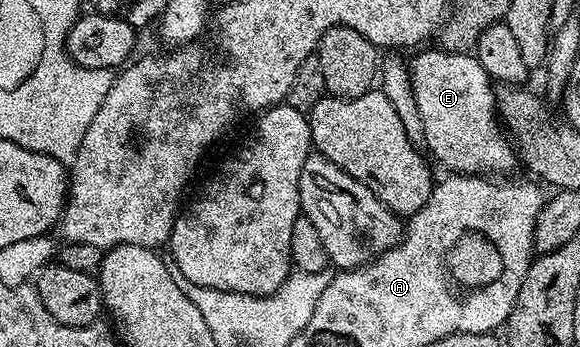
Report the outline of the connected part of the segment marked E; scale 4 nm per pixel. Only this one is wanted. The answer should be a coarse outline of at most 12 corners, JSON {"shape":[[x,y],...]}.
{"shape":[[474,54],[410,60],[425,147],[456,175],[503,177],[517,151]]}

